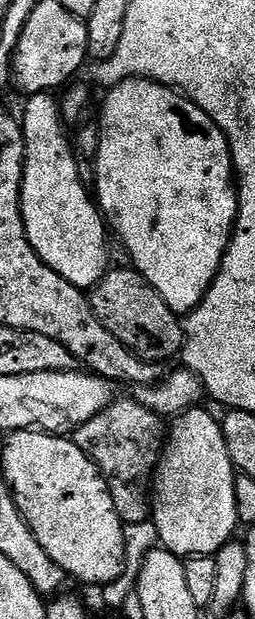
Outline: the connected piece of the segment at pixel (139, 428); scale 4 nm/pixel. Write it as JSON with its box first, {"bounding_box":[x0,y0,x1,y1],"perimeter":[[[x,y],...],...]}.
{"bounding_box":[71,399,167,525],"perimeter":[[[135,399],[114,400],[72,434],[71,440],[95,462],[98,473],[105,478],[111,499],[125,525],[150,520],[153,475],[161,462],[166,436],[167,425],[162,417]]]}

